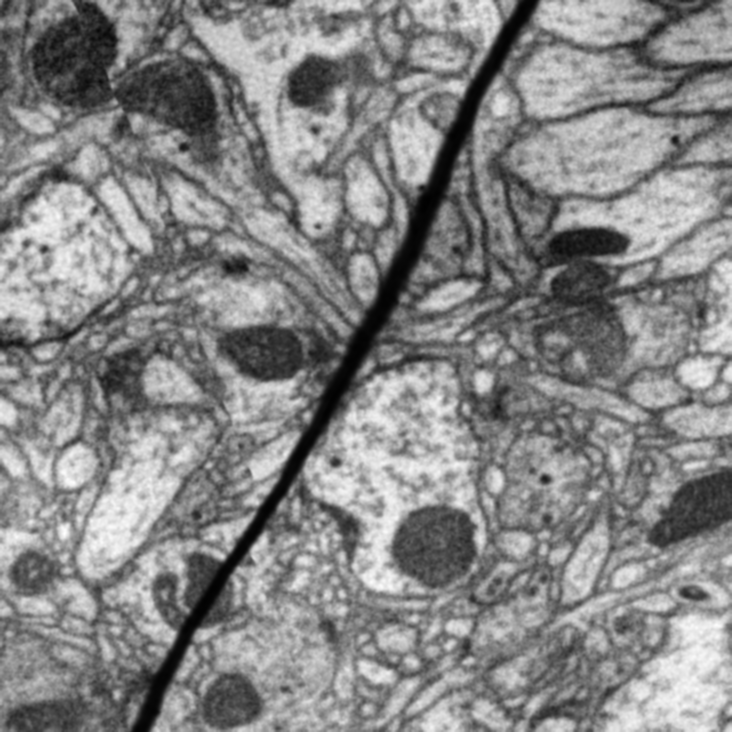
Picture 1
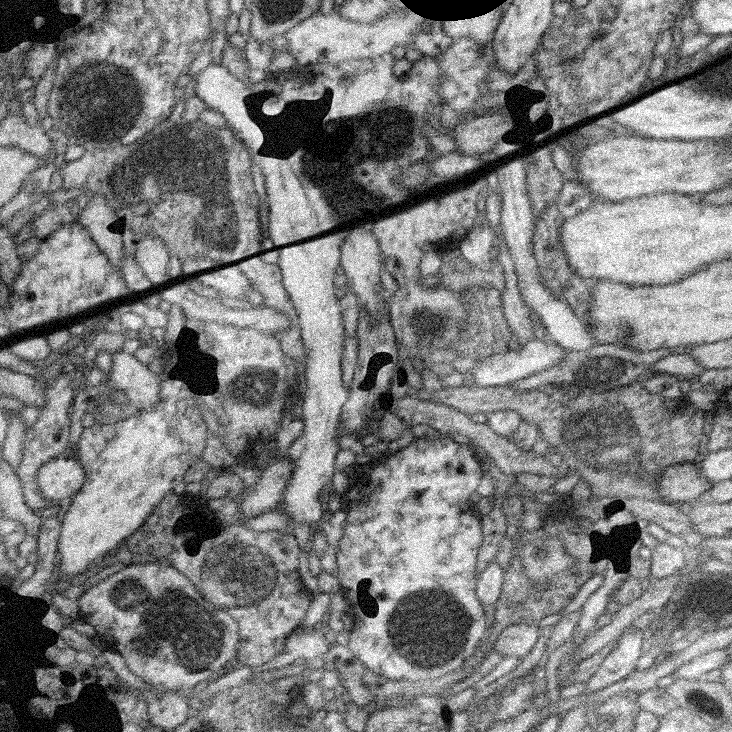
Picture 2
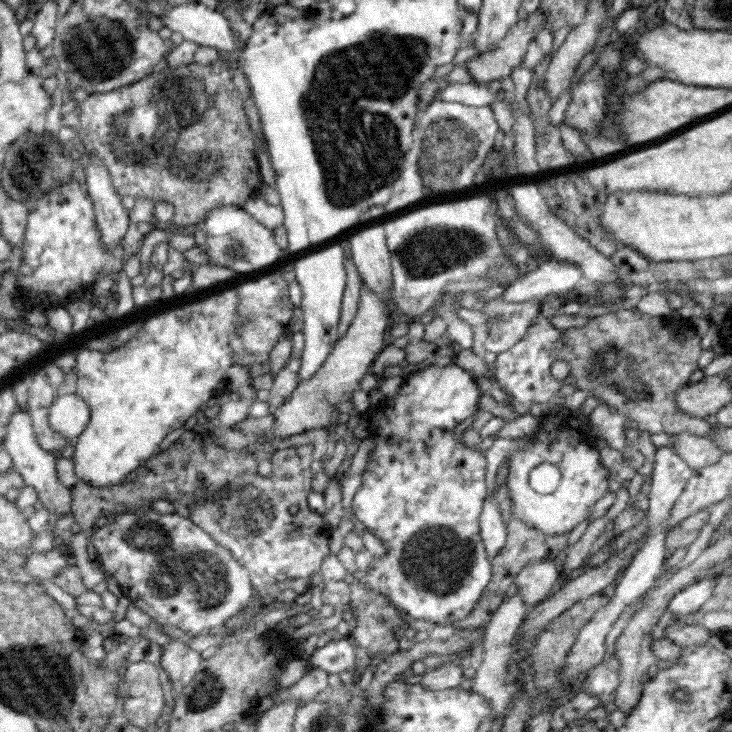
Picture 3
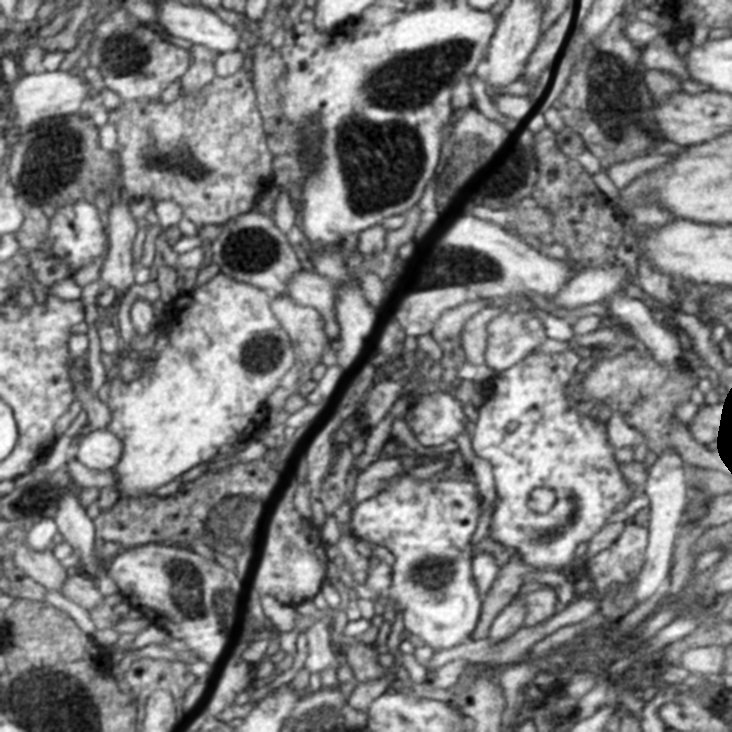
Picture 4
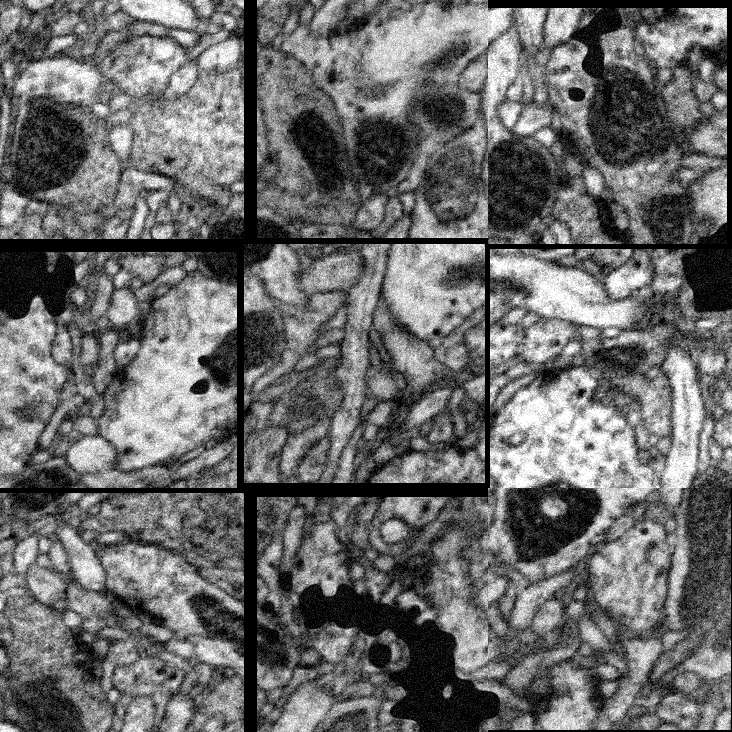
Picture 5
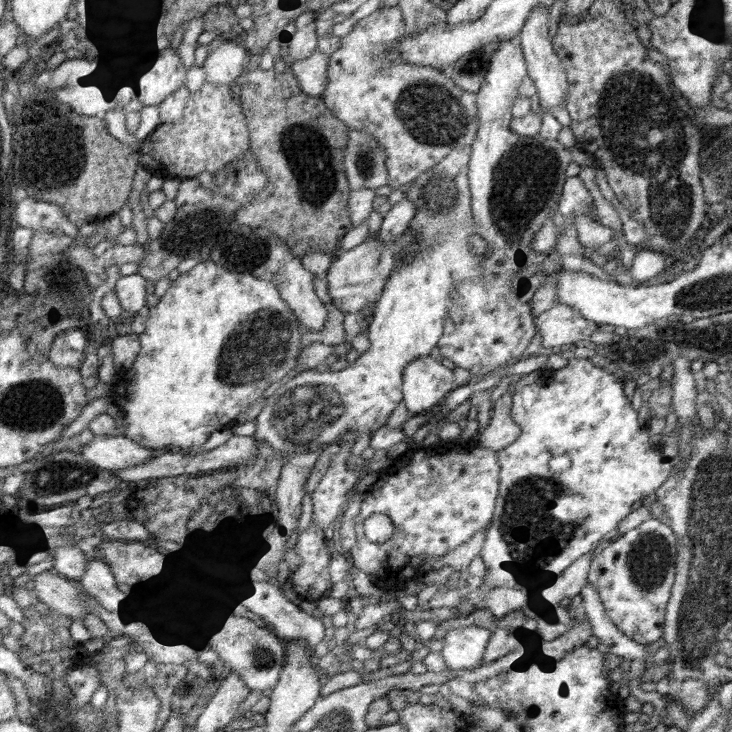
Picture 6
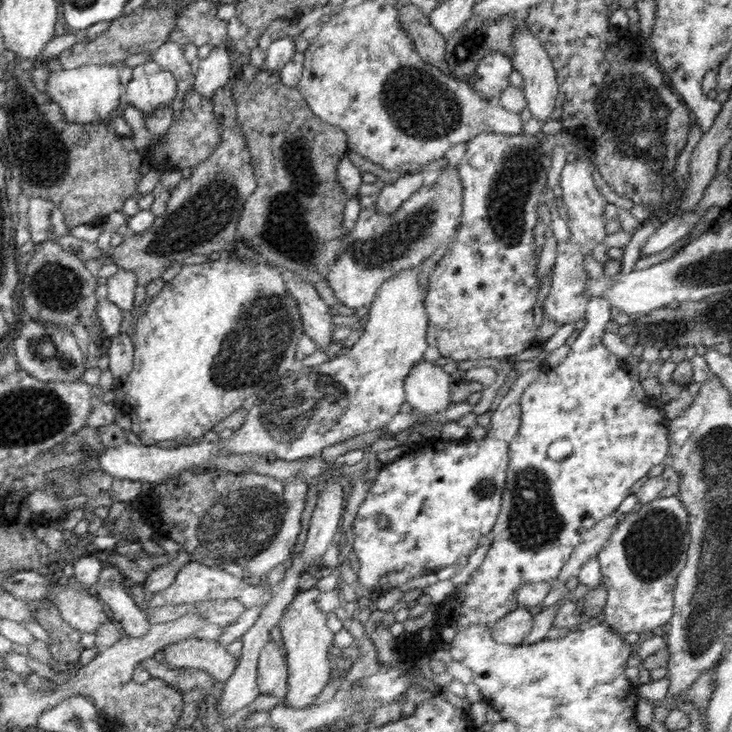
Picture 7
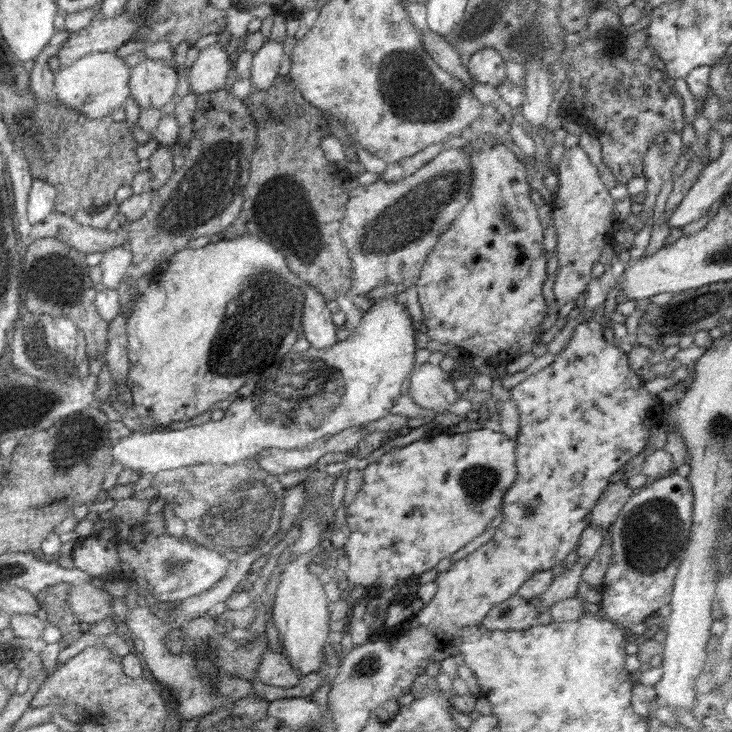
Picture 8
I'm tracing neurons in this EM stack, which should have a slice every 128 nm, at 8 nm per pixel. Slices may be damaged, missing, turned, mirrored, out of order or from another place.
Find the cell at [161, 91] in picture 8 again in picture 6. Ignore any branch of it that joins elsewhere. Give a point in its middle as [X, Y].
[158, 77]

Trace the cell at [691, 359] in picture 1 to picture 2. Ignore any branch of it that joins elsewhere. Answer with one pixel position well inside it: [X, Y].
[721, 465]

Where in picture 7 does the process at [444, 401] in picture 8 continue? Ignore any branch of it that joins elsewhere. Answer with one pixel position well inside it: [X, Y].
[428, 388]

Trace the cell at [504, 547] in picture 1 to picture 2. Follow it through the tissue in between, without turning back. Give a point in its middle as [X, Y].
[516, 641]

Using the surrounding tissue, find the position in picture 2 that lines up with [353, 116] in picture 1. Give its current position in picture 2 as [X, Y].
[364, 191]

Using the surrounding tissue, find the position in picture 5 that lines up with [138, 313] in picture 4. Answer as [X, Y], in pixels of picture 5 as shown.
[120, 315]

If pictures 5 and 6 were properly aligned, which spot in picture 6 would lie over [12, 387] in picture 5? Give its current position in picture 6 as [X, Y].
[19, 379]

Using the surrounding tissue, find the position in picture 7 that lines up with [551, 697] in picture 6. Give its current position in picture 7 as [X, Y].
[560, 684]

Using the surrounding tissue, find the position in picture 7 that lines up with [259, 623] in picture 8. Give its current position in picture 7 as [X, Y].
[265, 636]

